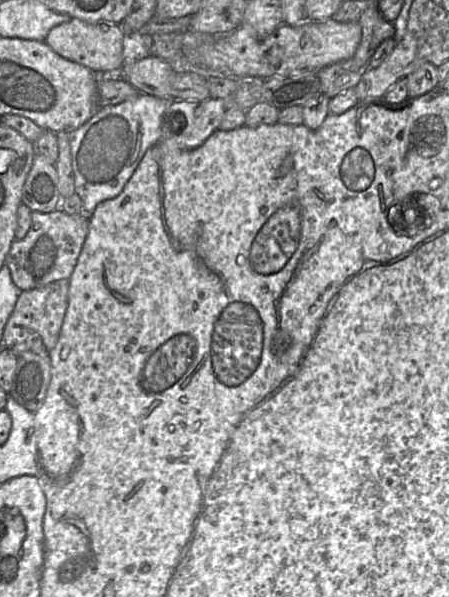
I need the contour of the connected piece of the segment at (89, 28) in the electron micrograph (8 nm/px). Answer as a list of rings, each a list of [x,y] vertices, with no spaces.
[[[71,18],[70,21],[53,27],[45,43],[60,56],[86,66],[97,74],[115,74],[123,66],[124,35],[121,25],[114,22],[87,22]]]

